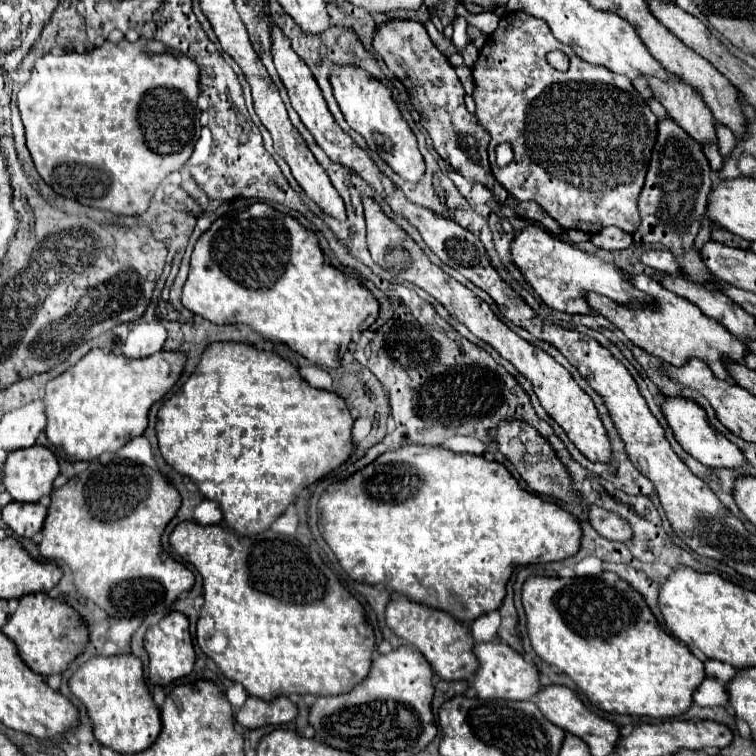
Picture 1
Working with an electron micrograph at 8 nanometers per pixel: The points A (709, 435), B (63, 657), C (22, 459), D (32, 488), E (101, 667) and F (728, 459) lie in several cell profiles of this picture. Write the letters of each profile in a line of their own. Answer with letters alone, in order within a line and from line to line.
A F
B
C D
E

